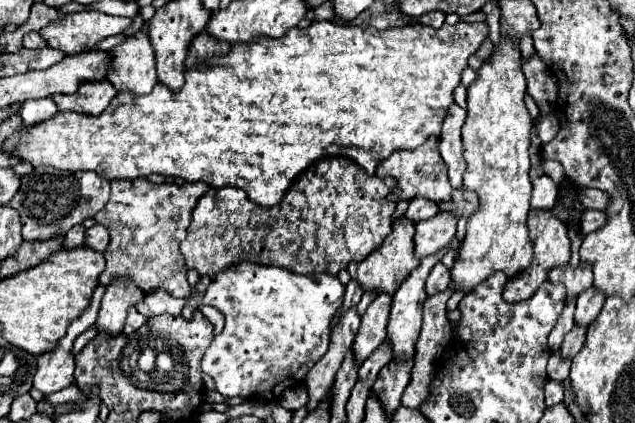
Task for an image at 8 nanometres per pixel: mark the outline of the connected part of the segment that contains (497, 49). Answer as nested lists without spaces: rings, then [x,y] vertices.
[[[500,35],[500,43],[494,45],[490,59],[476,71],[476,81],[468,87],[466,95],[468,119],[462,127],[462,141],[468,169],[464,173],[464,187],[476,191],[478,211],[468,219],[464,245],[454,261],[452,283],[458,291],[472,291],[494,271],[514,277],[518,271],[524,271],[532,259],[526,217],[532,195],[528,149],[534,119],[524,105],[524,91],[526,79],[518,43]]]

